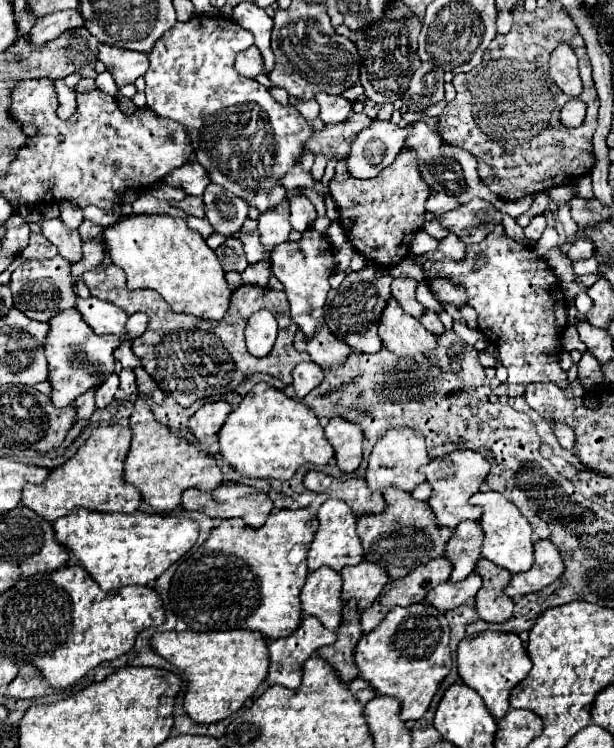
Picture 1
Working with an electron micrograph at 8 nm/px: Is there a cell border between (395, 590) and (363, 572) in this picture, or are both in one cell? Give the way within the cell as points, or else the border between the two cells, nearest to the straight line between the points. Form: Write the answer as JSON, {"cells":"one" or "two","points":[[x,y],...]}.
{"cells":"two","points":[[361,612],[364,612],[374,604],[378,595],[383,591],[384,585],[389,583],[389,580]]}

